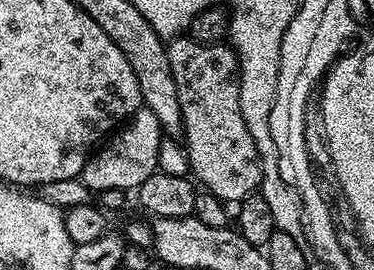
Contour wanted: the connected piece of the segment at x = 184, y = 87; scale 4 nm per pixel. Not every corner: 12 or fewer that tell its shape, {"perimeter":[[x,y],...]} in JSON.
{"perimeter":[[169,39],[189,173],[238,204],[262,185],[229,44]]}

